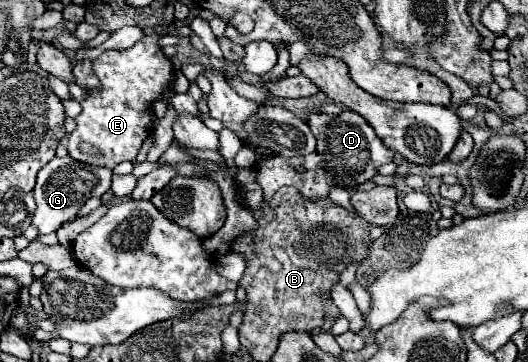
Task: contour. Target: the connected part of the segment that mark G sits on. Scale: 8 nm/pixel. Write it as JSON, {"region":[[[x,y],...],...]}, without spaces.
{"region":[[[53,157],[37,175],[37,185],[33,189],[37,209],[33,215],[33,225],[39,233],[55,233],[65,221],[73,219],[91,193],[107,193],[111,187],[111,169],[83,165],[71,157]]]}

